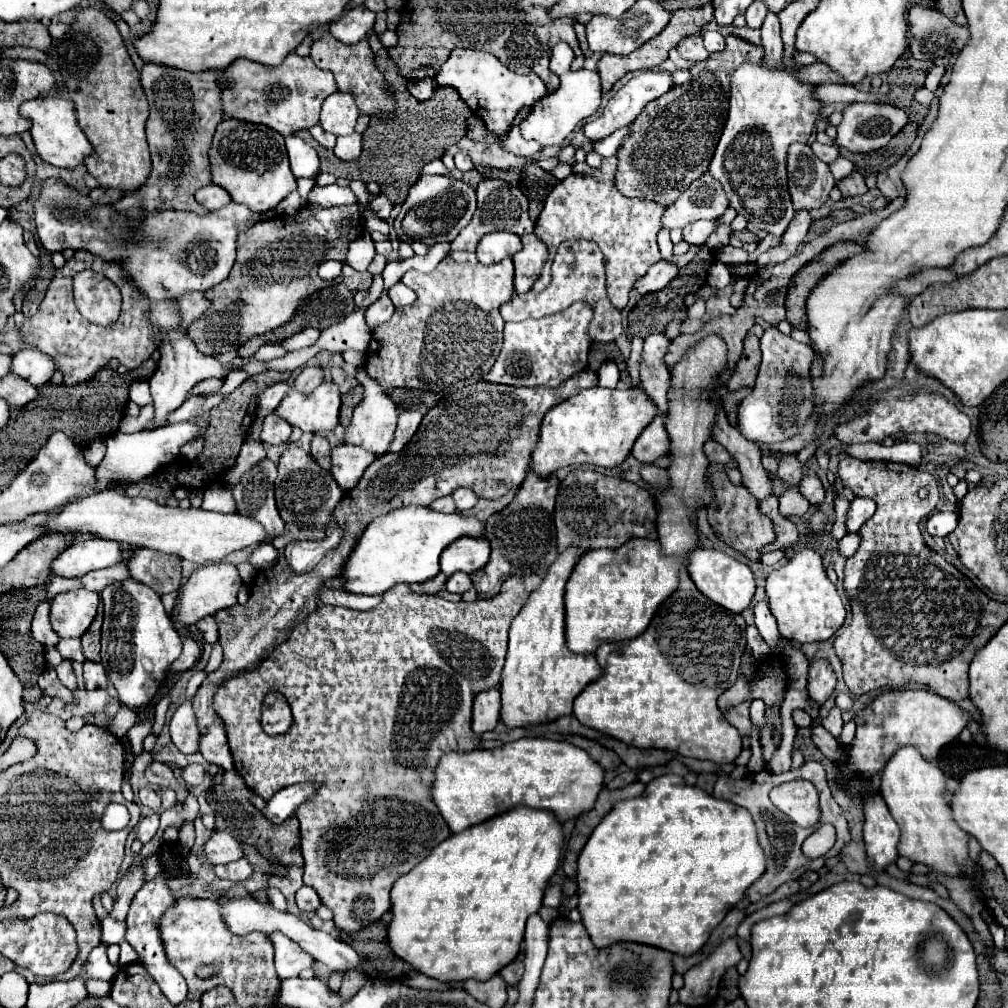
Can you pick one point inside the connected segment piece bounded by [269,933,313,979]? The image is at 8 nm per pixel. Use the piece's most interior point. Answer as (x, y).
(289, 958)

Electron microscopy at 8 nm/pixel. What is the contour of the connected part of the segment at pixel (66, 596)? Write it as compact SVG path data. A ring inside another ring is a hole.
M77 589L59 593L51 603L51 625L59 637L81 637L95 613L99 597L93 591Z

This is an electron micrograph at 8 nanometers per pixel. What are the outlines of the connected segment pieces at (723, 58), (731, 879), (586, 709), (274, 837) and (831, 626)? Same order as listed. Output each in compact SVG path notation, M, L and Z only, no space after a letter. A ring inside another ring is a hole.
M729 35L727 47L721 53L709 55L705 63L689 69L691 81L673 87L649 103L641 117L631 125L631 137L621 145L617 157L619 167L615 185L625 197L653 199L661 205L671 205L693 179L701 177L713 157L717 139L725 127L729 105L729 81L733 71L745 61L761 61L763 47L753 45L741 37Z
M661 775L655 777L651 783L647 783L643 795L615 803L615 807L609 811L609 815L591 833L589 841L585 843L585 847L579 855L579 869L577 869L579 905L577 905L577 909L581 911L583 925L587 927L587 933L597 947L607 947L609 943L617 943L617 941L635 941L635 943L645 943L645 945L653 945L659 949L667 949L667 951L677 953L677 955L693 955L707 943L711 931L723 921L723 917L739 901L745 899L745 891L763 873L765 873L765 853L761 851L761 845L757 843L757 829L753 827L753 817L743 807L737 807L729 801L717 799L699 787L686 785L681 776Z
M681 571L679 589L659 607L647 631L635 639L605 643L595 651L603 669L601 677L587 685L575 699L575 717L605 735L640 749L667 749L685 757L713 763L733 763L741 753L741 735L717 709L717 697L727 691L739 675L739 663L745 649L745 621L741 615L725 611L699 593L687 571Z
M227 771L221 785L215 785L207 791L207 801L211 809L215 811L217 823L215 827L221 831L229 831L235 839L241 839L241 843L253 845L265 859L281 865L303 865L301 849L299 849L299 821L297 817L289 817L285 823L275 825L265 819L265 815L251 803L251 791L247 789L245 781L237 771Z
M809 547L797 551L787 565L769 573L767 597L781 637L795 643L827 641L845 621L845 607L837 587L827 579L821 555Z

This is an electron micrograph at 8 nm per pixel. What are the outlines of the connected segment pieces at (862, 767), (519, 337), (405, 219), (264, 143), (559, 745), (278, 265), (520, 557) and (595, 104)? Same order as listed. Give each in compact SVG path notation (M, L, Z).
M925 689L885 691L871 705L857 713L857 735L851 741L849 761L841 771L857 771L871 777L873 773L879 773L889 757L903 745L915 745L925 759L935 759L941 747L955 741L971 719L973 715L961 709L957 703Z
M573 303L565 311L551 317L529 319L523 323L505 323L501 355L485 375L485 381L517 387L557 387L567 377L581 373L587 367L587 353L591 345L587 335L591 315L593 311L587 303Z
M427 175L419 179L409 191L401 213L393 221L393 227L397 237L407 243L421 241L425 245L435 245L439 241L453 241L459 231L471 221L475 203L475 191L463 181L443 175Z
M223 119L213 137L209 161L213 183L225 187L235 203L247 205L253 213L267 213L275 209L291 191L297 189L295 177L289 169L285 139L265 125Z
M523 737L493 751L473 749L465 753L445 753L435 767L431 799L451 833L459 833L517 805L549 809L559 821L579 817L593 807L601 783L603 769L583 749L567 741Z
M305 205L303 209L297 211L297 215L283 215L283 217L257 223L247 233L239 235L237 261L229 277L221 281L217 287L211 287L209 291L205 291L205 297L211 299L211 307L201 319L197 319L187 329L187 335L193 339L193 343L197 345L201 353L219 355L219 353L231 351L231 345L241 347L247 339L285 325L287 321L295 317L303 299L323 289L323 279L319 279L317 275L319 263L327 259L345 261L349 243L361 235L363 235L363 223L361 223L359 205L329 207L329 209L319 207L319 205Z
M527 473L515 499L499 513L487 519L485 535L491 543L489 563L471 575L473 585L479 593L479 599L491 599L499 593L501 583L519 573L519 575L543 575L547 567L557 559L557 541L553 525L553 509L557 497L559 479L555 475L541 479L535 473Z
M561 41L553 47L553 53L551 53L549 67L558 77L561 75L561 85L557 91L545 95L543 99L539 99L531 113L519 123L519 129L521 129L521 135L523 139L527 141L537 141L541 145L561 145L565 141L565 137L575 129L575 125L593 115L597 109L599 109L599 103L601 103L601 85L599 85L599 75L595 71L589 71L589 69L581 69L581 71L572 71L570 69L571 63L575 59L575 53L573 49L569 47L569 43Z

